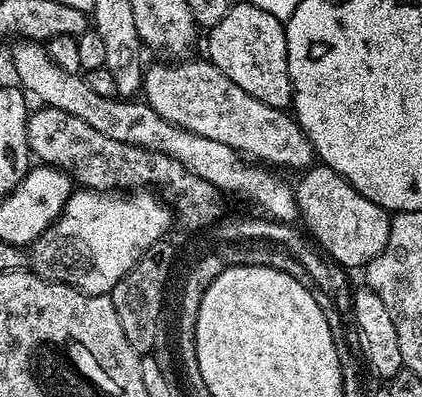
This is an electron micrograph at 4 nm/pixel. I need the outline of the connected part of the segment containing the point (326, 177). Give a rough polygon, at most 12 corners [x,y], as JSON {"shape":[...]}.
{"shape":[[333,168],[294,183],[306,233],[340,267],[385,248],[392,215]]}

